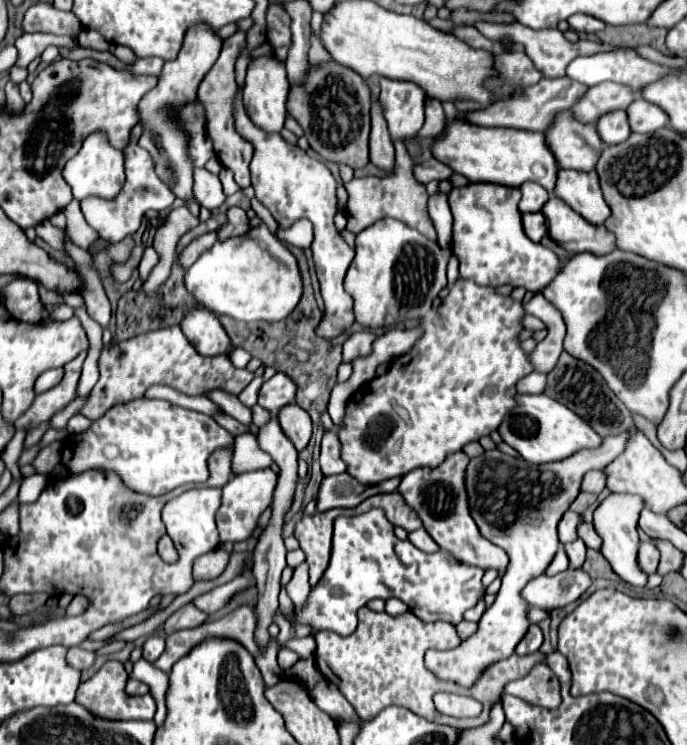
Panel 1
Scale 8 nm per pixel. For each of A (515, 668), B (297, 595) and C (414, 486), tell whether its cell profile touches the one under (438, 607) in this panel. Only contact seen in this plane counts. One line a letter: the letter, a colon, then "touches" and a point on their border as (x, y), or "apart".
A: touches (342, 634)
B: touches (307, 600)
C: touches (462, 561)

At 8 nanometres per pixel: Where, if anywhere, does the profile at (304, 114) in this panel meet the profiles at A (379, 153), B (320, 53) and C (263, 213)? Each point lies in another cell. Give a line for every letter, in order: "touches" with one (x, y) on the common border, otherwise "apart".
A: touches (370, 133)
B: touches (320, 65)
C: apart

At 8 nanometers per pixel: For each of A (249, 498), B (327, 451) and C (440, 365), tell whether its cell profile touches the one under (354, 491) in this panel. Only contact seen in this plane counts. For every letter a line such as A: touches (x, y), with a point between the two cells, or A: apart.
A: apart
B: touches (335, 474)
C: touches (370, 484)

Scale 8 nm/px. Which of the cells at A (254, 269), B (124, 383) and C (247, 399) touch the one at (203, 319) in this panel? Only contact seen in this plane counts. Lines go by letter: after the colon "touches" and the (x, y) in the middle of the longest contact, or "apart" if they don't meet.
A: touches (206, 308)
B: touches (195, 348)
C: apart

